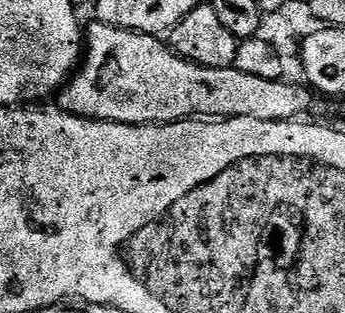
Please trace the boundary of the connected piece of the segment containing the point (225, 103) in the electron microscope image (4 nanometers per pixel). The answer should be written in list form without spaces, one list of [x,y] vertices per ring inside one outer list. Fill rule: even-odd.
[[[94,20],[92,24],[93,26],[90,29],[88,26],[87,29],[87,60],[74,72],[67,88],[60,94],[62,97],[59,108],[63,113],[88,117],[90,121],[114,121],[120,125],[172,123],[192,118],[194,115],[201,119],[254,117],[260,121],[291,121],[300,118],[300,113],[307,112],[313,105],[314,94],[304,84],[288,85],[288,80],[285,79],[259,79],[255,75],[240,73],[236,67],[208,69],[205,65],[197,65],[178,55],[166,42],[166,46],[161,42],[164,40],[160,36],[135,33],[132,29],[105,25],[99,20]]]

